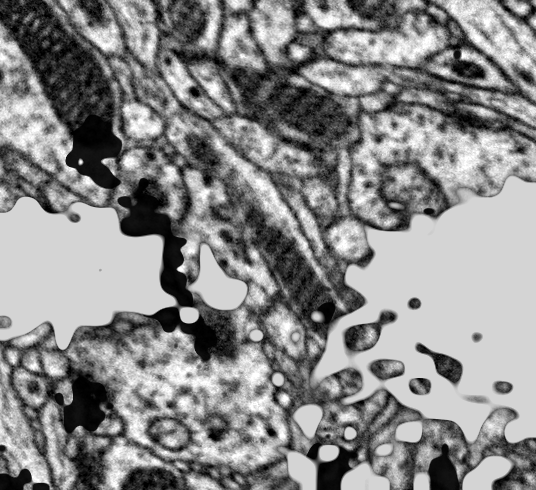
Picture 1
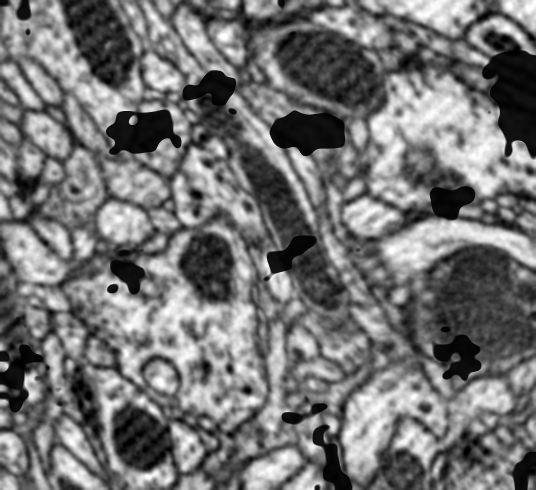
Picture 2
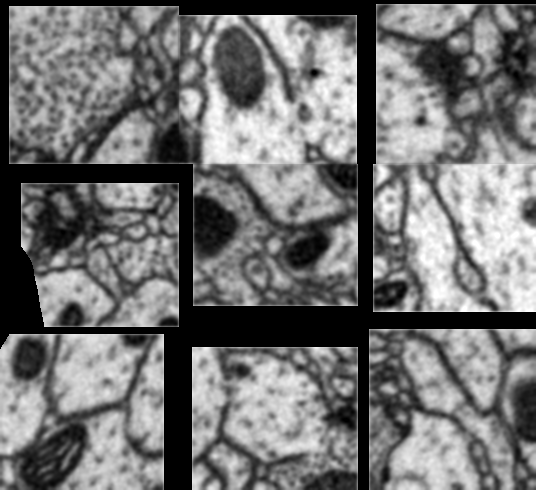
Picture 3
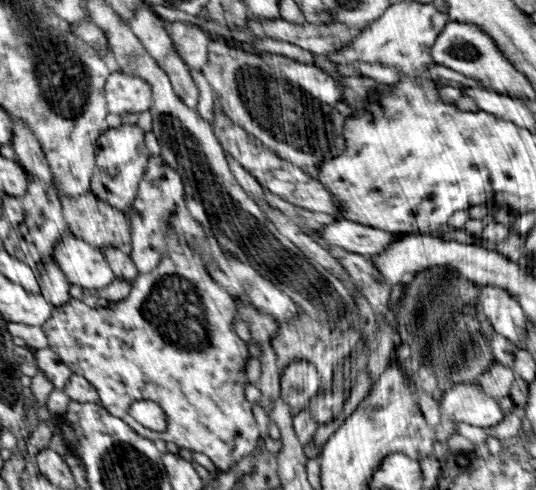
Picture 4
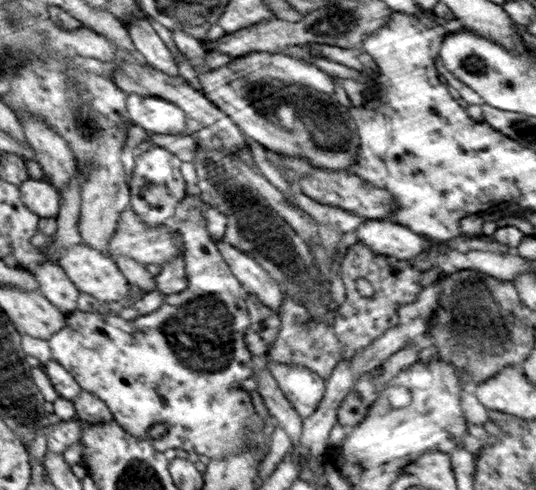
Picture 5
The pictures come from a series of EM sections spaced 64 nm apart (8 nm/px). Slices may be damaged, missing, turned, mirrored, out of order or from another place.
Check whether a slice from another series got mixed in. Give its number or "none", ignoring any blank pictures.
3

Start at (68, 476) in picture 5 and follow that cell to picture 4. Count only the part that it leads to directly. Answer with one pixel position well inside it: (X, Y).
(52, 464)

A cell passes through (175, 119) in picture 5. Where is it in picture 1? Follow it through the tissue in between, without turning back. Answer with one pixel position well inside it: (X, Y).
(140, 123)

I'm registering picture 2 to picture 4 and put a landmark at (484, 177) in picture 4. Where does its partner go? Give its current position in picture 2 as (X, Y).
(505, 168)

